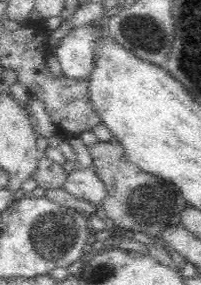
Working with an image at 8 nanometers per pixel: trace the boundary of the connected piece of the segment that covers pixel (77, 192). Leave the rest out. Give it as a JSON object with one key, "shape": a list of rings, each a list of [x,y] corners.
{"shape":[[[93,166],[79,167],[68,173],[63,187],[74,198],[86,200],[96,208],[100,208],[107,193],[104,183],[96,176]]]}

